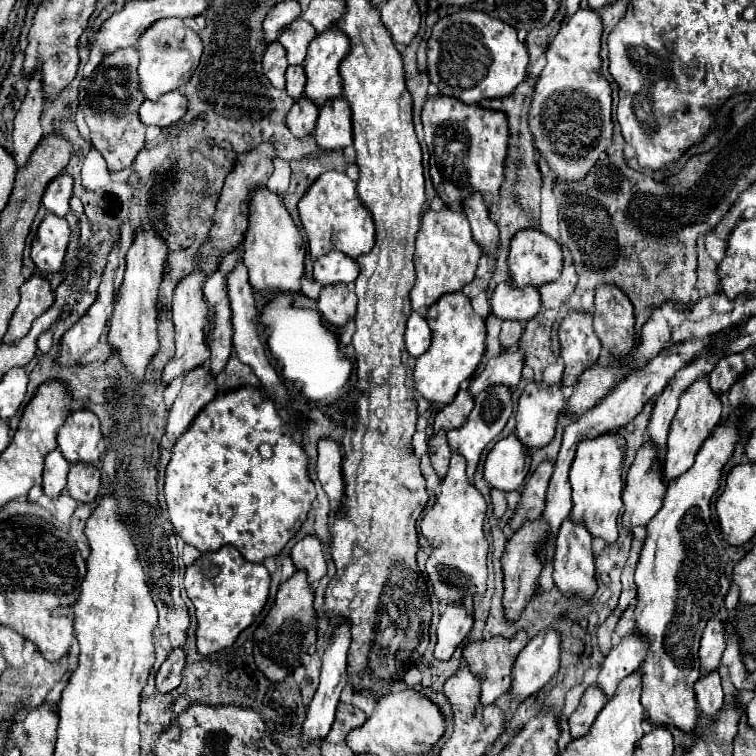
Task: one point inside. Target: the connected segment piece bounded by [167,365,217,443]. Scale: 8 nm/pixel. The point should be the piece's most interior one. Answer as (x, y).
(199, 386)

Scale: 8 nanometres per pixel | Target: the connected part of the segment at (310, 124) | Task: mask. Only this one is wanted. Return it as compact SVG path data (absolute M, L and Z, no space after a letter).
M299 97L291 107L291 111L287 113L287 127L295 137L305 137L313 133L317 115L319 115L319 107L311 99Z

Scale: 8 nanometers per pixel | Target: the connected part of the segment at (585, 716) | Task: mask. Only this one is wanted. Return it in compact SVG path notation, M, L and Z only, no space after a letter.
M591 685L583 697L579 707L573 711L573 715L569 717L569 727L571 727L571 735L575 737L583 737L587 735L587 731L591 729L591 725L595 723L599 711L605 707L609 699L603 695L603 691L599 691L597 685Z

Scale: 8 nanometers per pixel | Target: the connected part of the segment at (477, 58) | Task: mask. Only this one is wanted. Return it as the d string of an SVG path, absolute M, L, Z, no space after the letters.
M461 9L439 19L427 41L427 73L441 95L457 97L463 103L505 97L527 77L529 53L517 39L517 31L483 11Z

